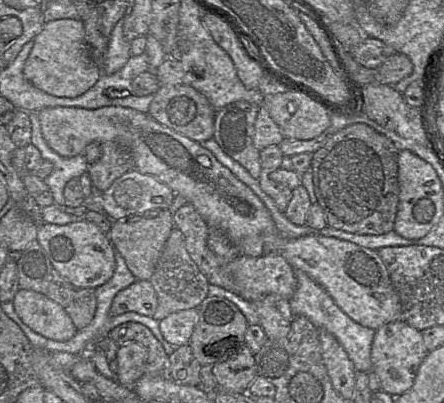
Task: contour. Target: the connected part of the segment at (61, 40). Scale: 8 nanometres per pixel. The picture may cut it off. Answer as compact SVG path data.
M58 19L46 22L42 31L33 39L33 48L25 62L23 74L33 86L56 97L76 98L91 89L102 72L89 55L83 20Z

